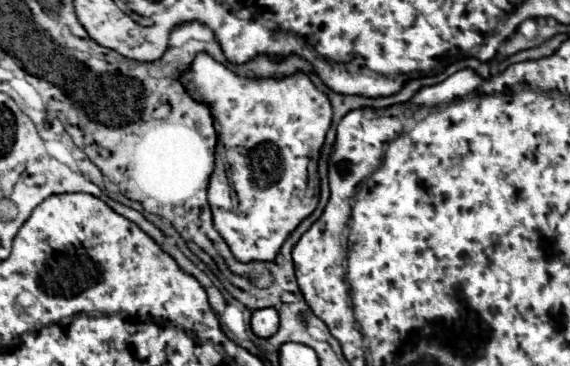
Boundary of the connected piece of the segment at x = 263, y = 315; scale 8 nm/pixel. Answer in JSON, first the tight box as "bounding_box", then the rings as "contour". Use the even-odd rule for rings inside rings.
{"bounding_box":[252,308,280,338],"contour":[[[262,308],[262,310],[254,310],[252,312],[252,332],[260,338],[270,338],[276,334],[280,322],[278,322],[278,314],[272,308]]]}

